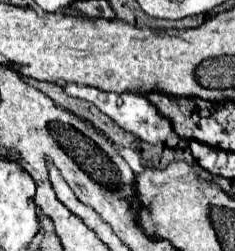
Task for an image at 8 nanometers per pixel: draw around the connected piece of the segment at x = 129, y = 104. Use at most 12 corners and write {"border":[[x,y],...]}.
{"border":[[62,84],[122,130],[148,144],[168,138],[170,120],[140,94]]}

